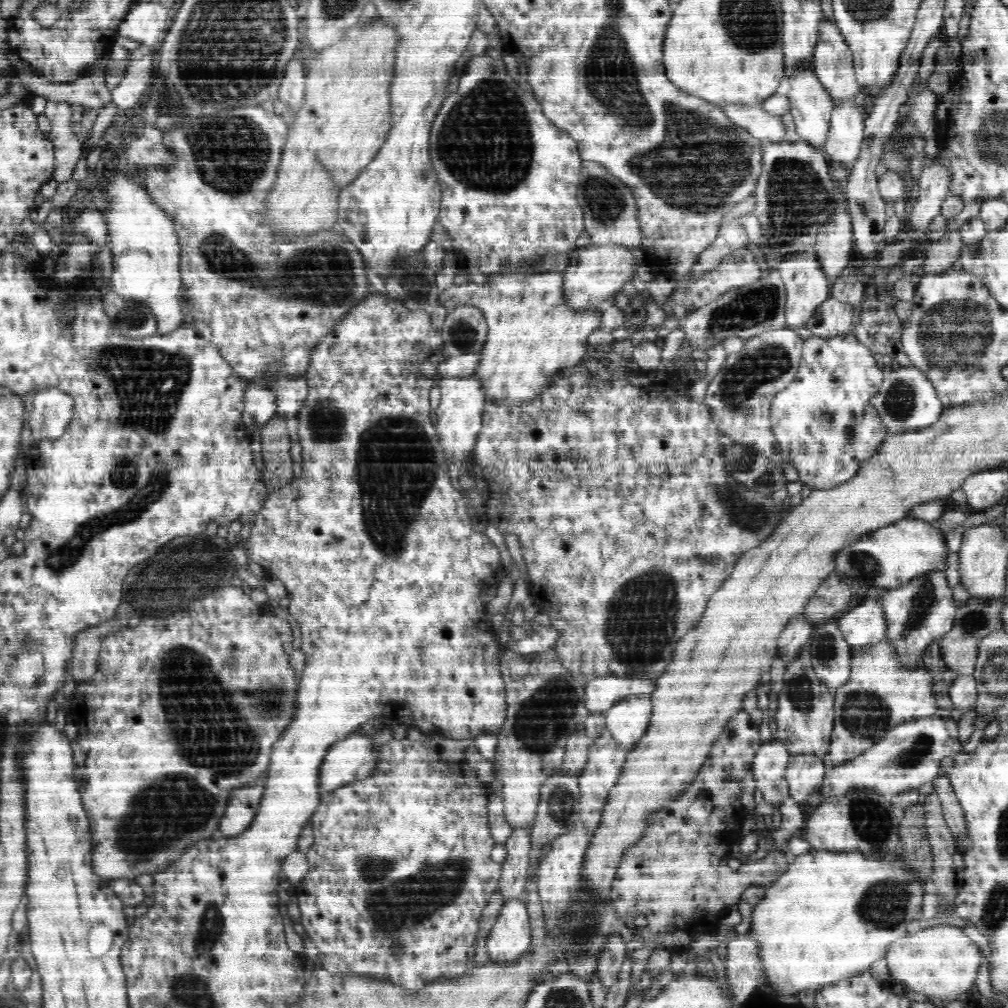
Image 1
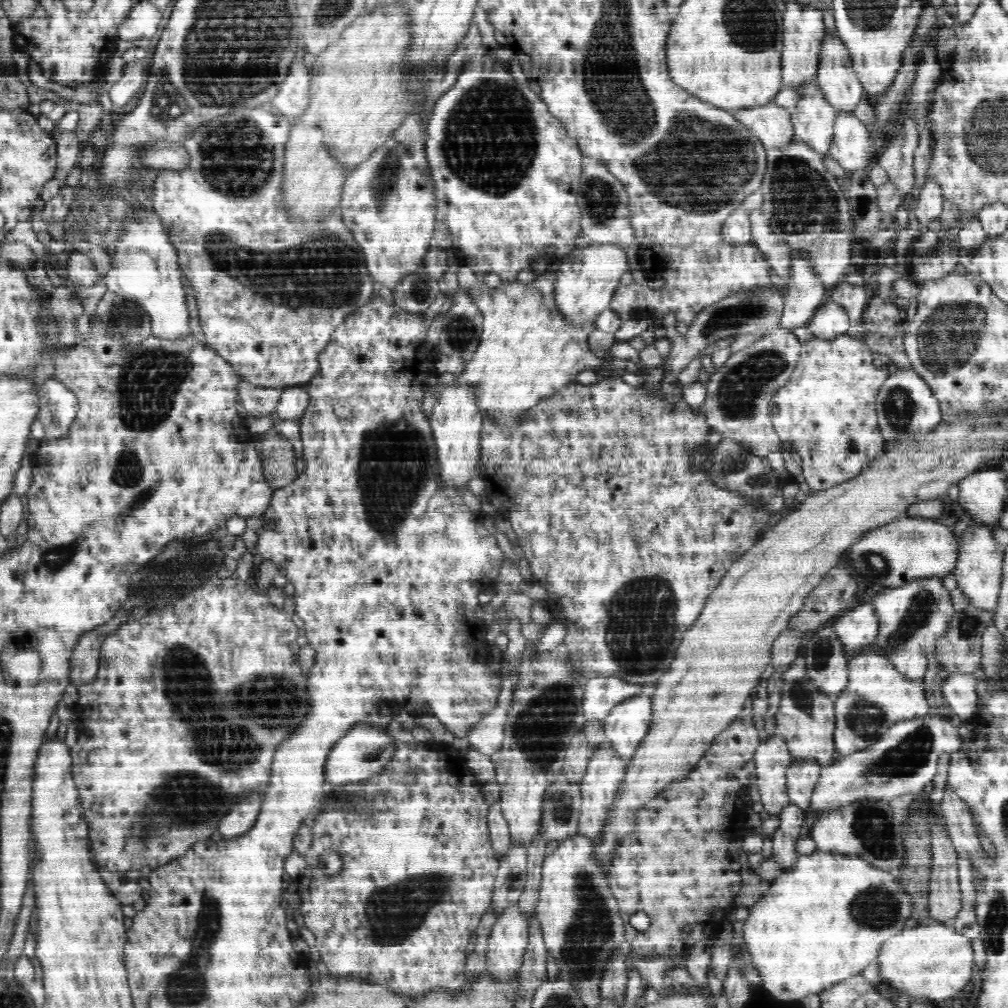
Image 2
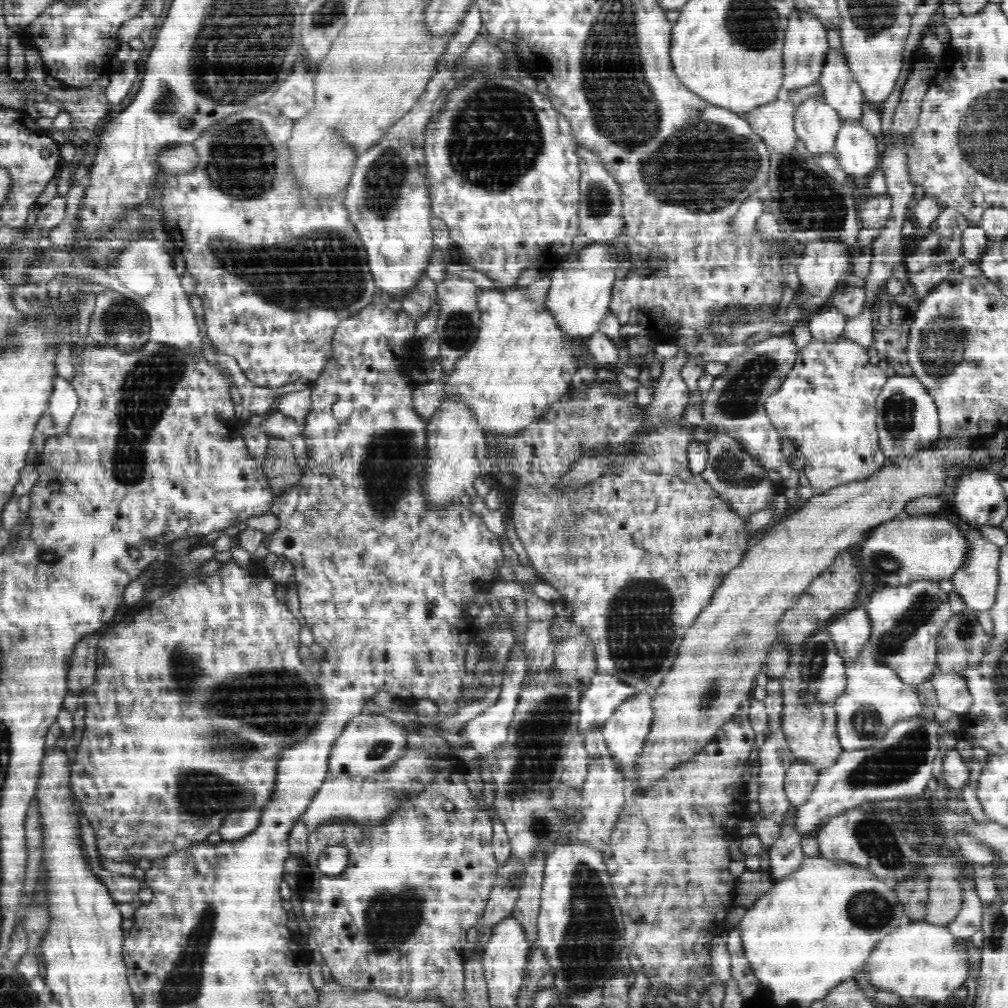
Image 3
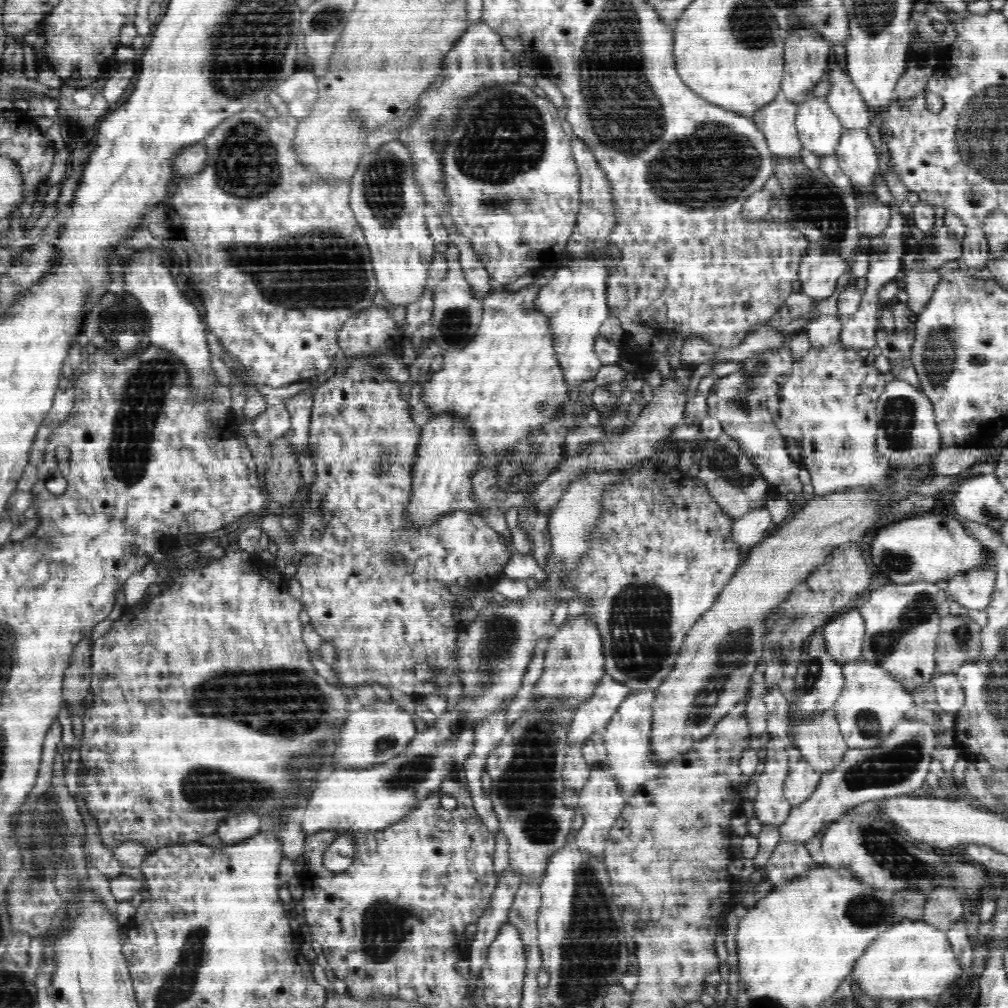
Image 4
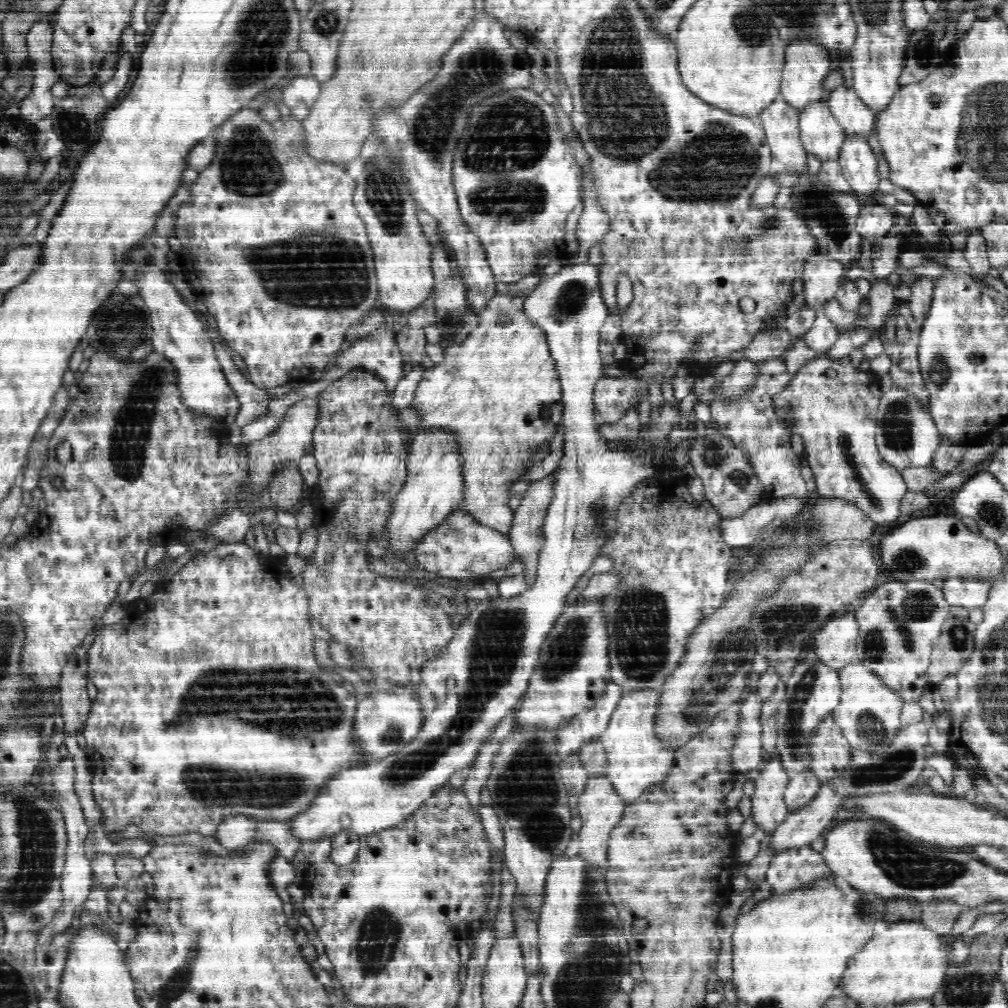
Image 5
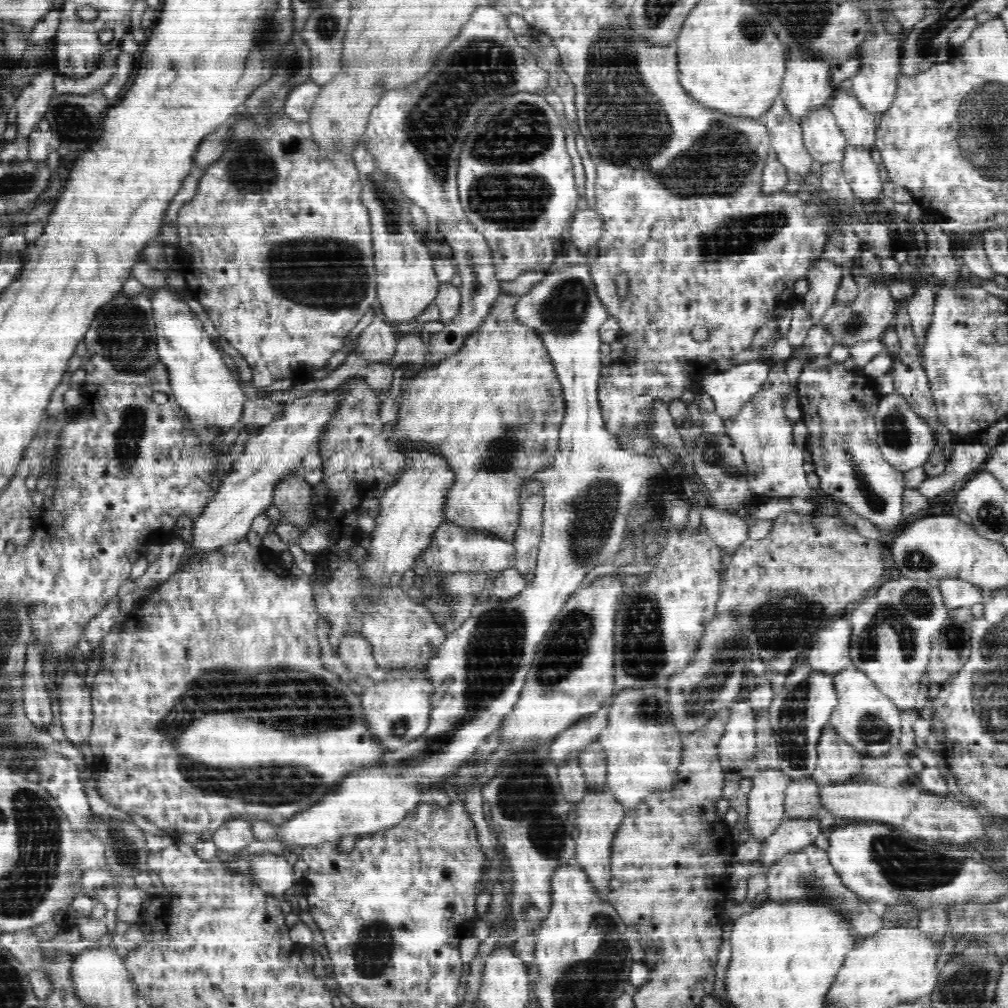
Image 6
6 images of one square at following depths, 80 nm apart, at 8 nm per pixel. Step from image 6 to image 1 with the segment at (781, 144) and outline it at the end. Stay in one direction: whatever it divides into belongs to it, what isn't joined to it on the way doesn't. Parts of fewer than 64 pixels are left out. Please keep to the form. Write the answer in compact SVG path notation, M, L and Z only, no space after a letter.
M728 104L728 106L722 106L722 111L734 124L744 127L762 144L784 141L786 128L781 117L766 113L760 105L739 106L738 104Z

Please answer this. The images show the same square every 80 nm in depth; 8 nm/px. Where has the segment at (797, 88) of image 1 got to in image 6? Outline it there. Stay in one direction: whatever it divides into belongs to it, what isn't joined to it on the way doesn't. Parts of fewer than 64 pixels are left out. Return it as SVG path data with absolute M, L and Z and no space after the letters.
M828 106L822 107L800 123L804 144L813 160L822 165L841 162L847 140Z

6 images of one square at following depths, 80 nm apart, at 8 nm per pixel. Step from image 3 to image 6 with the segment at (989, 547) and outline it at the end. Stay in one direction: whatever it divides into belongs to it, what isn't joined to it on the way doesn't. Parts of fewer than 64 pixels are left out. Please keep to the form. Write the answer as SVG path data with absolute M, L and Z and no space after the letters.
M958 578L940 579L940 589L944 604L949 609L971 607L985 601L987 595L980 587Z

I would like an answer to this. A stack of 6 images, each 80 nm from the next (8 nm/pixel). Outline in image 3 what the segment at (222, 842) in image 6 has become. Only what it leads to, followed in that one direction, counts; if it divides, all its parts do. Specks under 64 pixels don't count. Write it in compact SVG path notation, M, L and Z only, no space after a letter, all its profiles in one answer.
M246 807L240 809L240 812L232 812L230 816L226 816L218 832L224 841L230 843L248 836L259 825L260 819L260 807Z

